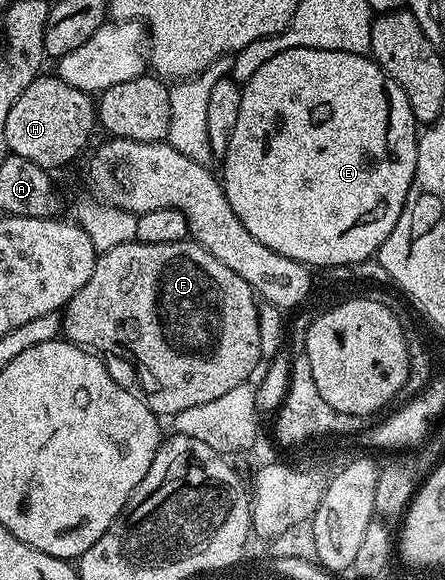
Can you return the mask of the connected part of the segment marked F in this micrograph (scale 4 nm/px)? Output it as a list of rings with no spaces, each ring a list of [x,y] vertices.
[[[136,240],[129,244],[117,244],[117,248],[109,248],[96,257],[93,276],[71,297],[71,301],[62,311],[63,329],[61,334],[66,341],[90,348],[100,355],[116,354],[119,358],[127,357],[139,369],[140,387],[138,386],[138,389],[141,391],[147,407],[157,416],[164,416],[163,414],[174,416],[185,412],[185,408],[197,408],[197,404],[209,404],[209,400],[217,400],[217,396],[229,392],[229,388],[242,386],[250,379],[247,377],[254,372],[255,365],[258,363],[260,365],[261,362],[258,314],[257,298],[251,286],[245,284],[245,280],[241,280],[241,276],[237,276],[237,272],[233,272],[233,268],[225,268],[225,264],[221,264],[221,260],[217,260],[217,256],[205,252],[205,248],[201,248],[194,240],[177,244],[145,244]]]

